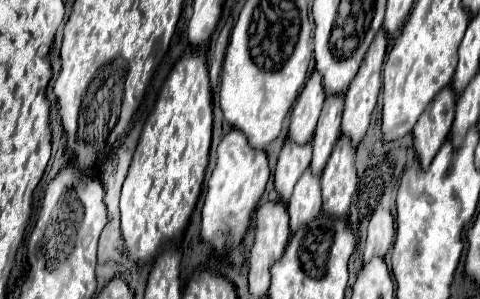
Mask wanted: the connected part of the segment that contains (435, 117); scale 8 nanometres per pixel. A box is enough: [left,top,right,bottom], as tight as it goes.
[412,87,456,169]

